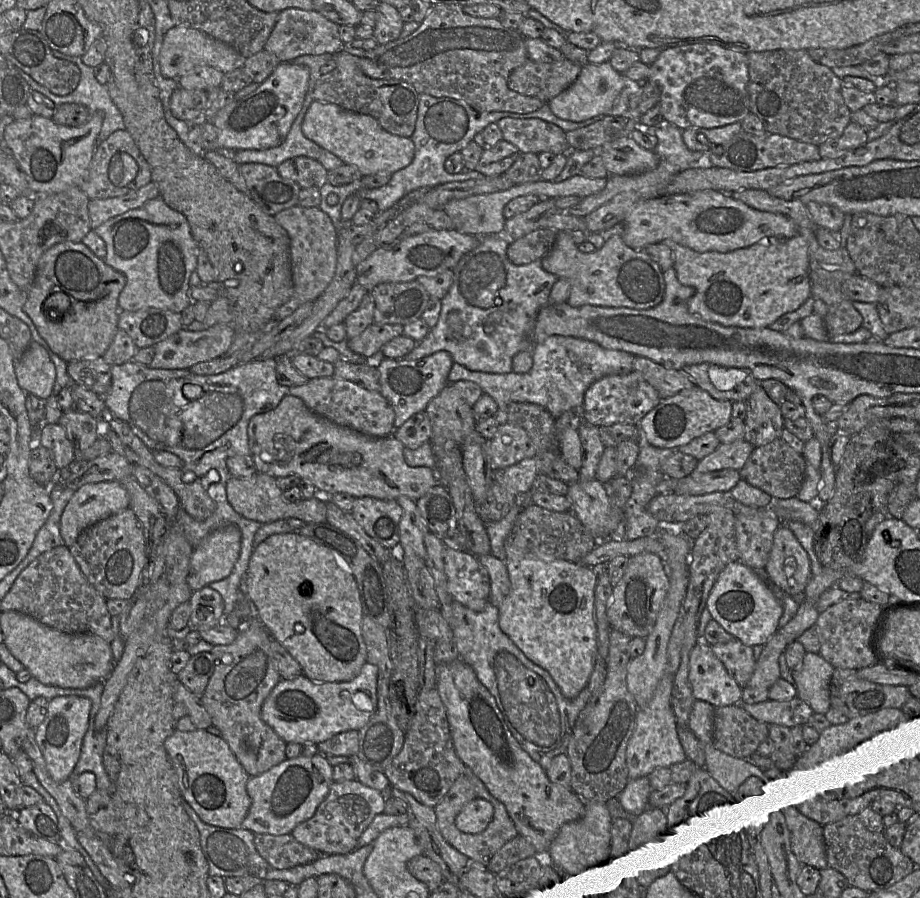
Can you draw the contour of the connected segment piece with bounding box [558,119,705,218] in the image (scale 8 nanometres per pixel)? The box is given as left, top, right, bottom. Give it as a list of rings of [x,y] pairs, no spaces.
[[[665,119],[658,125],[644,129],[648,129],[648,132],[656,136],[658,139],[658,144],[654,149],[655,154],[659,158],[659,165],[656,169],[634,175],[609,175],[606,187],[601,192],[587,196],[577,205],[572,206],[563,212],[558,212],[585,218],[619,193],[626,191],[639,191],[644,188],[667,184],[676,173],[690,168],[692,162],[699,160],[705,154],[704,152],[688,149],[682,138],[683,130]]]

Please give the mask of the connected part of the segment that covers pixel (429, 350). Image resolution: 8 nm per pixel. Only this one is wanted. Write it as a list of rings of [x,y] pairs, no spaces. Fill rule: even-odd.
[[[487,235],[480,244],[464,255],[453,268],[454,278],[448,294],[441,300],[441,312],[436,325],[428,335],[404,358],[418,360],[436,352],[448,352],[454,362],[473,371],[510,373],[514,356],[521,351],[531,351],[534,342],[530,332],[539,311],[550,303],[550,293],[558,276],[547,272],[541,260],[516,265],[507,256],[510,240],[505,235]],[[455,313],[461,320],[459,331],[448,325],[448,317]]]

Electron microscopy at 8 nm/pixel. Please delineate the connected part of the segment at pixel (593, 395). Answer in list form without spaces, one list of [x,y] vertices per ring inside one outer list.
[[[640,372],[608,375],[594,382],[588,388],[584,395],[580,416],[584,421],[599,427],[617,423],[638,426],[643,417],[661,400],[657,390],[645,380]]]

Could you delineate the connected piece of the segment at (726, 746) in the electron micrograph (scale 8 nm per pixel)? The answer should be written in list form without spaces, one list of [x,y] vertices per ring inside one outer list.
[[[741,705],[716,708],[713,745],[724,754],[746,759],[769,736],[769,726],[751,717]]]

